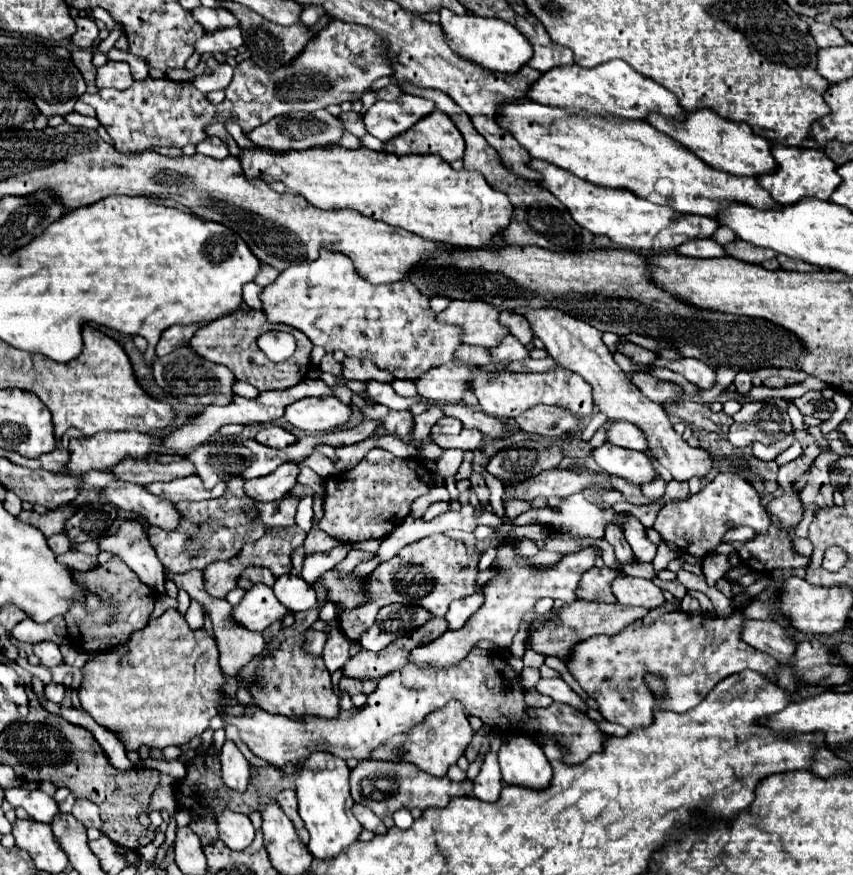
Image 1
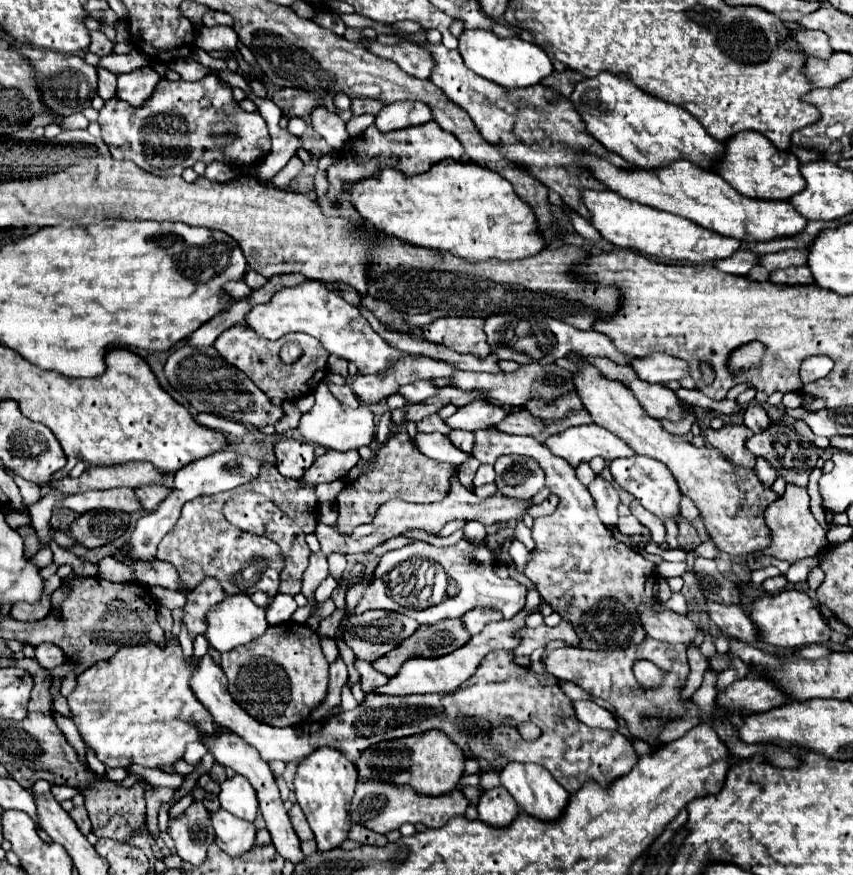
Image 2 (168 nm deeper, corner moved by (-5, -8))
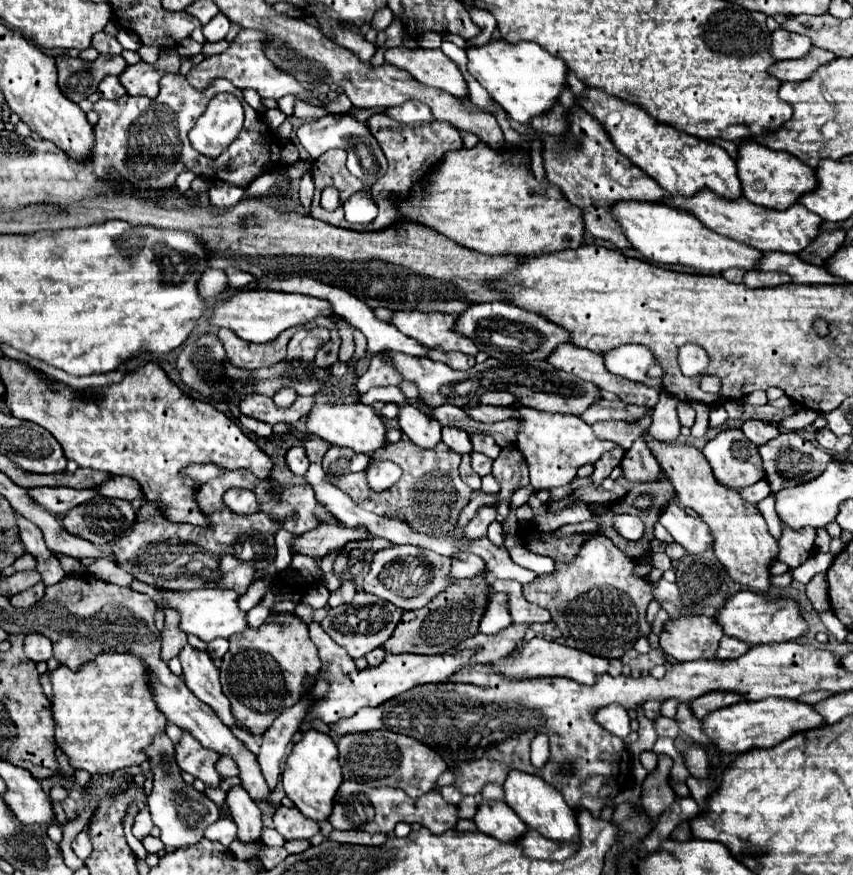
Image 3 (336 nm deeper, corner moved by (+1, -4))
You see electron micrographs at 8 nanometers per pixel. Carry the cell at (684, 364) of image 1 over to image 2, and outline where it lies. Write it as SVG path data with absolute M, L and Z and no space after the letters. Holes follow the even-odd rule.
M649 355L645 359L633 359L635 373L649 383L679 381L689 375L689 365L671 355Z

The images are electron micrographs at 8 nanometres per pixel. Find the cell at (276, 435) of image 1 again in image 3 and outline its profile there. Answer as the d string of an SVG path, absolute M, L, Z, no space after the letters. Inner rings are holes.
M297 445L297 447L291 447L289 451L287 451L287 467L295 473L295 475L305 475L307 473L307 469L309 469L309 459L307 459L307 455L305 455L305 449L301 447L301 445Z

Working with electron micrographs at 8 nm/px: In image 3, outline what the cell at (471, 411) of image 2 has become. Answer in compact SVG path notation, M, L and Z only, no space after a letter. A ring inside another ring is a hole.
M487 391L481 395L483 405L499 405L499 407L513 407L517 403L515 395L507 391Z

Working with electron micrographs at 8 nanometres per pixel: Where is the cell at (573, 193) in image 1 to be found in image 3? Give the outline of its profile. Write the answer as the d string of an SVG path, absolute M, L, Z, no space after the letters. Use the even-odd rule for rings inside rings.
M625 201L617 203L611 209L617 223L623 227L633 249L637 249L647 261L661 265L683 265L693 267L697 273L717 275L725 269L737 267L743 271L753 271L759 259L763 259L763 251L749 247L745 243L727 239L711 229L707 229L699 219L695 219L689 211L665 205L665 203L639 203Z

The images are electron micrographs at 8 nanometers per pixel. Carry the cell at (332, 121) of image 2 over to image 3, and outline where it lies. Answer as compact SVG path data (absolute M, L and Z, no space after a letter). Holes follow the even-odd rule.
M241 29L225 53L213 55L213 57L205 57L199 65L195 65L187 73L187 81L197 91L203 91L207 87L211 87L211 83L215 79L223 77L223 79L229 79L239 89L255 89L265 99L281 99L283 95L289 95L289 93L297 95L301 101L307 99L307 97L311 97L311 91L307 91L305 87L301 87L301 83L295 77L287 75L285 71L279 71L279 67L275 67L265 57L265 45L267 43L269 43L269 35L263 35L263 31Z

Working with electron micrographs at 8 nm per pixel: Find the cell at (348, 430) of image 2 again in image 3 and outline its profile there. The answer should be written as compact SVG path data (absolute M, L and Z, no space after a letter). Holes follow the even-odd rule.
M321 391L315 393L315 405L307 417L307 429L309 433L319 435L321 439L329 441L337 447L351 447L355 453L367 453L373 455L375 451L387 447L387 429L381 421L381 417L373 411L369 405L351 403L351 405L331 405L327 401L327 395Z

